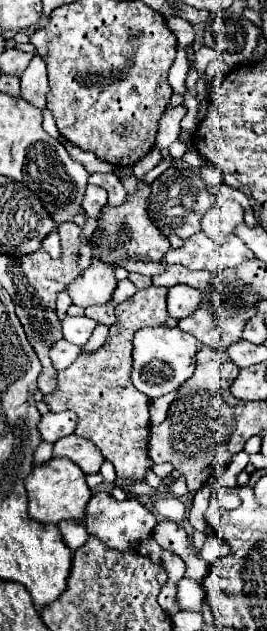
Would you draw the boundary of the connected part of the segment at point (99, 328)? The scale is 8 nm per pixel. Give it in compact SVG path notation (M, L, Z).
M96 325L96 329L94 329L94 335L92 335L92 339L82 347L84 351L96 351L98 347L102 347L102 343L106 341L106 337L108 337L108 327L104 327L104 325Z

